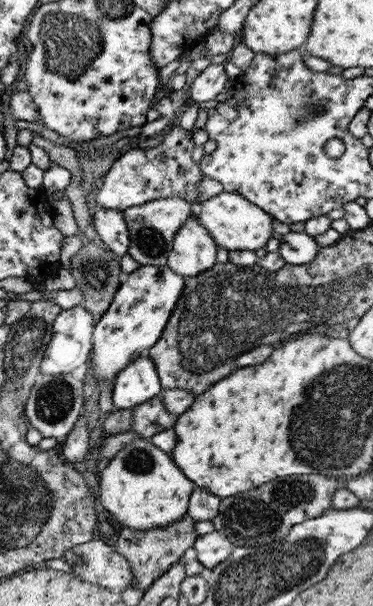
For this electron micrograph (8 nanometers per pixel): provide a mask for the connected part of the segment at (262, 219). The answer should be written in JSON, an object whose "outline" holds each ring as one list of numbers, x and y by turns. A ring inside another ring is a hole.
{"outline":[[224,191,209,198,195,212,198,214,197,220,208,230,217,246,226,248,228,252,255,252,258,248,265,248,266,242,275,235,272,229,273,216,235,192]]}

